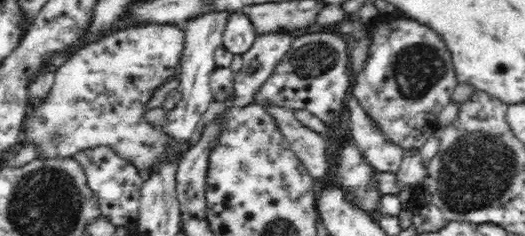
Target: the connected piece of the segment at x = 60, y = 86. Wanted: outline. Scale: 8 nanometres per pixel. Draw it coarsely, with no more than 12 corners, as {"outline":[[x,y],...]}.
{"outline":[[128,26],[54,69],[23,129],[45,159],[111,146],[147,179],[145,103],[184,30]]}

